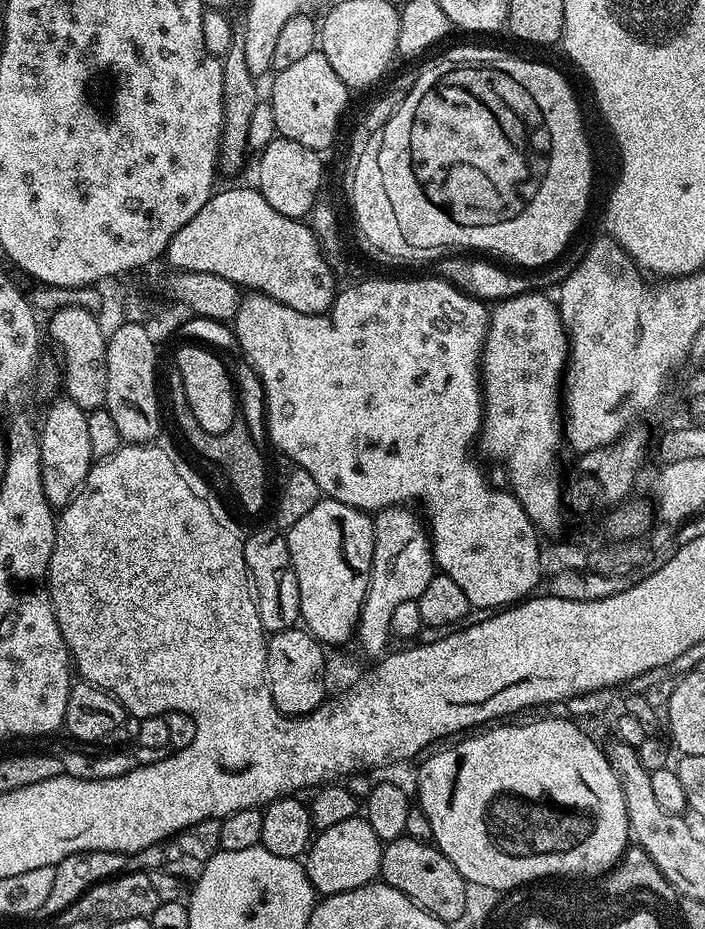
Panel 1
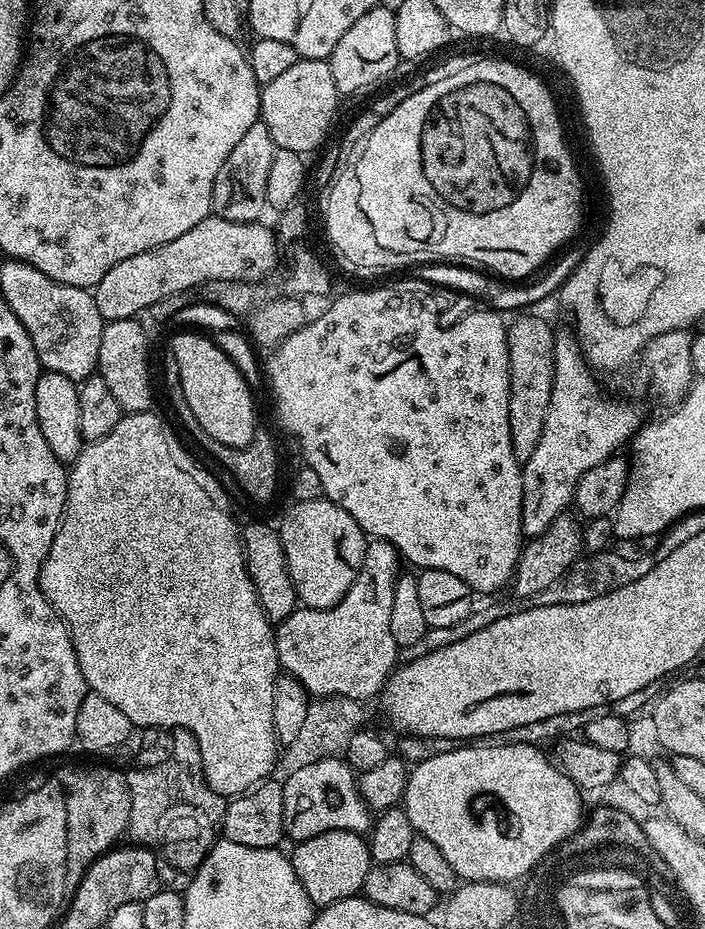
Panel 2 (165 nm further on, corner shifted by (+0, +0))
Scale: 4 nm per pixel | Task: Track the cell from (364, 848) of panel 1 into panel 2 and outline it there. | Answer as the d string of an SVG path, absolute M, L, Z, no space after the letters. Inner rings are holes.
M330 830L326 834L299 841L293 848L296 849L290 852L290 859L294 874L298 874L298 882L302 882L306 894L316 906L333 904L357 895L363 889L366 874L373 866L368 841L359 832Z

